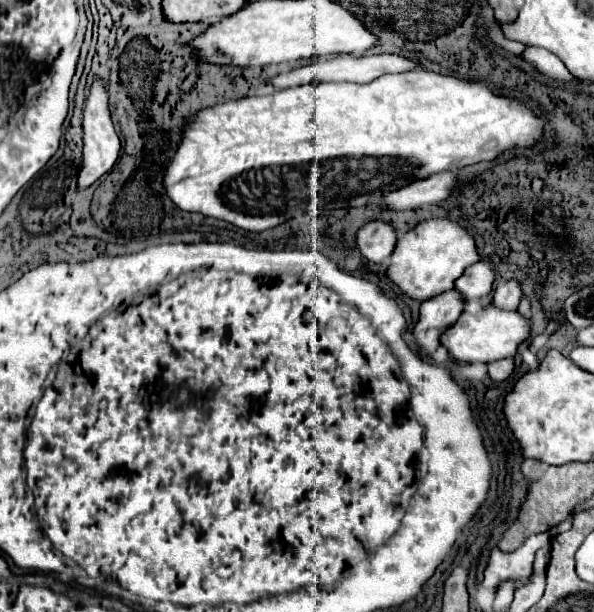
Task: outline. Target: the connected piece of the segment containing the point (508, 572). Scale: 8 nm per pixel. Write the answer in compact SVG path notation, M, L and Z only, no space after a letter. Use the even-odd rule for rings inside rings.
M540 533L538 537L532 535L526 539L526 543L516 549L514 553L502 553L498 549L492 551L490 555L490 563L484 571L484 581L482 585L488 591L496 591L500 583L508 581L508 579L526 579L532 575L532 563L534 563L534 553L542 547L550 543L550 535L548 533Z

